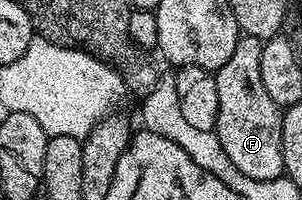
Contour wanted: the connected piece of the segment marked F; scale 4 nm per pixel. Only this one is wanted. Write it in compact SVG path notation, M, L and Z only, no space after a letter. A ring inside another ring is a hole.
M242 35L232 52L232 57L224 61L214 76L216 93L220 96L220 109L214 131L224 153L232 160L232 165L253 177L256 181L272 181L283 178L284 157L282 156L282 111L268 97L264 80L260 77L260 53L263 40Z

